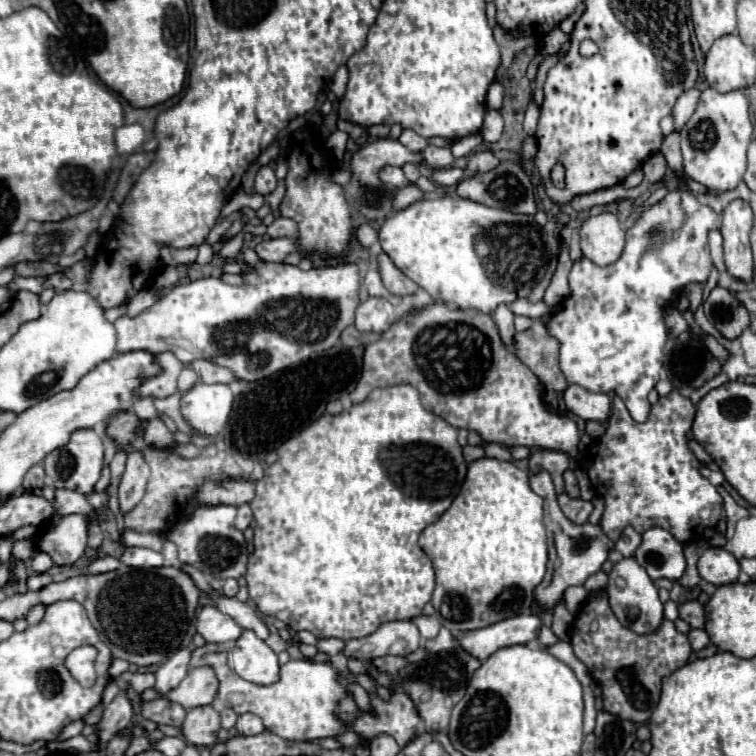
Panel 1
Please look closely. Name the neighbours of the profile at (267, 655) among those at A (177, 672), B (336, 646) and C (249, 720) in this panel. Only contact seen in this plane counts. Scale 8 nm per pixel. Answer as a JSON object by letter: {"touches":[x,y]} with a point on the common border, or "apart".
{"A":"apart","B":"apart","C":"apart"}

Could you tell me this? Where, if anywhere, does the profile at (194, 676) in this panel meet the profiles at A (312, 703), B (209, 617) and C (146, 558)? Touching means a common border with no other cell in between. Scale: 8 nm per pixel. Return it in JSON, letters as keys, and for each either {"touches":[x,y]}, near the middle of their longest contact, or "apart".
{"A":{"touches":[215,677]},"B":"apart","C":"apart"}

